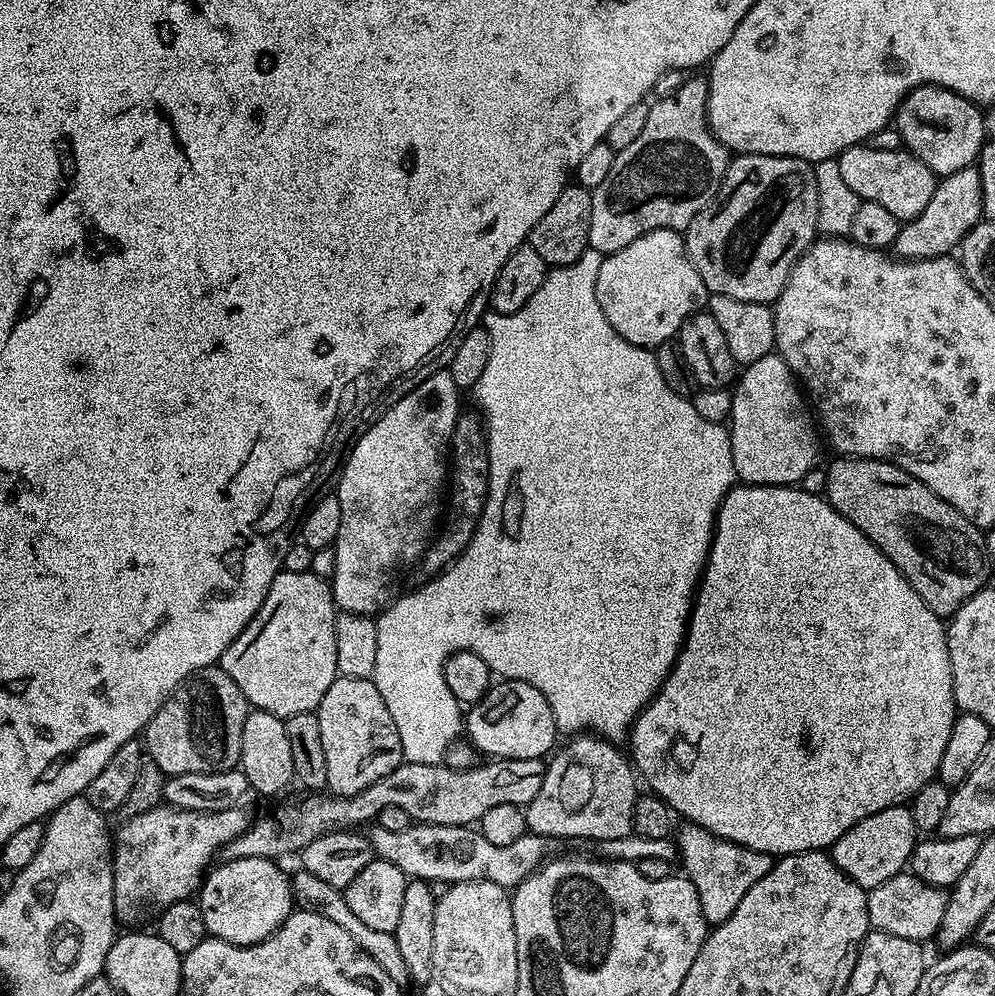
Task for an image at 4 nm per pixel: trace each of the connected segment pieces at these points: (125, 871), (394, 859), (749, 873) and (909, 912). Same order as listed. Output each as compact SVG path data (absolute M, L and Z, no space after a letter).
M161 806L146 810L146 814L138 814L134 818L124 820L117 832L115 829L112 850L114 906L117 917L121 921L132 920L143 904L148 908L163 910L174 902L195 897L210 865L217 859L220 848L248 829L250 816L242 809L243 807L237 806L217 812L191 812Z
M373 823L366 835L372 843L373 853L379 859L398 866L406 877L435 882L437 885L440 883L440 886L481 880L515 890L531 872L535 872L553 855L548 845L551 844L549 837L526 834L507 846L494 846L494 842L486 839L475 827L462 824L442 826L413 823L406 830L386 830L380 824Z
M681 823L675 829L674 843L678 853L678 864L681 864L683 875L698 890L698 898L702 902L702 914L708 920L709 925L715 926L726 922L730 914L746 898L746 890L758 882L771 870L774 863L773 857L750 850L741 844L735 844L729 840L724 840L720 836L714 835L705 828L700 828L697 824Z
M910 872L895 875L878 887L869 889L867 893L868 925L873 931L895 934L898 938L908 938L922 944L924 940L931 941L941 926L947 893L922 883Z

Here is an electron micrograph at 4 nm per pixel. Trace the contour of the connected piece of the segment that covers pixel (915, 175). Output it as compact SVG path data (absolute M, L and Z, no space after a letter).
M867 143L856 144L847 148L838 157L838 170L846 186L854 190L854 194L861 200L878 202L878 206L886 206L894 218L907 222L920 216L922 210L930 202L930 194L934 194L936 181L935 172L930 171L917 156L907 150L878 150Z

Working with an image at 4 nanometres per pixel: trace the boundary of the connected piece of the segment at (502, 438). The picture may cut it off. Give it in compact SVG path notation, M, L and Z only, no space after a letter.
M588 247L578 258L578 262L567 264L561 268L552 268L548 277L538 286L538 294L522 306L522 310L502 314L501 312L489 311L483 317L484 324L488 327L488 361L484 364L484 369L480 372L480 377L476 380L476 404L481 408L483 423L486 425L486 435L488 438L488 461L490 462L490 474L488 475L488 497L486 506L480 515L480 521L476 527L476 533L472 535L472 541L462 550L459 558L449 564L447 568L438 576L433 576L421 586L417 592L408 592L397 595L392 603L375 617L376 629L378 630L378 658L374 658L374 674L370 678L372 683L378 686L378 694L382 694L382 702L386 702L386 707L390 709L390 714L394 718L394 726L398 726L398 738L402 738L402 754L405 761L410 764L438 764L444 759L446 750L451 746L462 732L462 705L456 701L454 694L446 690L446 678L444 677L444 663L450 654L470 650L486 662L486 666L497 677L506 680L524 680L530 686L534 686L550 702L554 722L561 733L580 734L587 730L589 733L604 737L605 740L620 742L620 739L629 735L632 721L636 715L644 710L644 707L651 702L652 697L664 683L668 672L676 664L676 655L680 653L680 647L684 645L684 634L688 631L688 617L692 611L692 602L696 595L700 577L704 574L704 563L708 561L708 547L712 544L712 529L716 526L716 511L720 509L720 503L726 498L726 494L737 483L736 471L734 470L734 458L732 457L732 438L729 429L724 424L706 422L698 410L694 410L691 399L686 396L674 394L670 386L666 386L666 378L662 378L662 370L658 370L655 351L647 348L639 348L614 330L610 322L606 322L606 314L602 314L602 306L598 306L596 297L596 283L598 282L598 266L602 266L604 256Z

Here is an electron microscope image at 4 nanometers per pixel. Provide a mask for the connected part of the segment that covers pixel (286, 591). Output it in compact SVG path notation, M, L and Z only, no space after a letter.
M281 570L276 573L274 582L270 582L270 590L254 618L221 654L218 667L230 678L234 678L234 686L242 690L253 709L261 708L281 718L315 712L320 707L326 690L330 690L338 675L338 646L334 642L337 615L332 586L325 577L315 576L313 572Z

